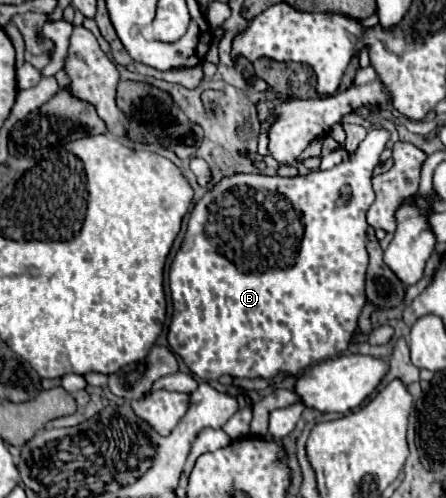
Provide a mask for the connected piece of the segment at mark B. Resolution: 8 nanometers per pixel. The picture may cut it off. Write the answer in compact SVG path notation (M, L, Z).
M371 127L367 131L367 137L359 143L357 151L353 155L347 155L339 165L335 165L329 171L319 169L319 171L311 171L309 175L297 175L297 177L267 177L267 175L239 173L239 175L221 179L197 201L189 219L185 241L169 271L169 285L171 285L175 311L173 311L173 319L167 333L173 353L177 353L185 361L185 365L193 371L193 375L205 381L219 379L221 375L247 377L247 379L255 379L255 377L271 379L279 373L285 373L285 375L295 377L305 367L311 367L327 357L337 357L347 349L353 333L357 331L357 319L365 305L365 269L369 261L367 251L365 251L365 231L367 231L365 213L375 199L371 177L373 177L373 169L379 163L379 155L387 147L389 139L391 139L391 133L387 129Z

